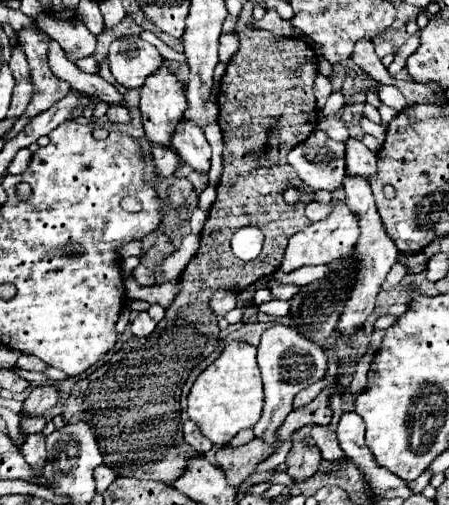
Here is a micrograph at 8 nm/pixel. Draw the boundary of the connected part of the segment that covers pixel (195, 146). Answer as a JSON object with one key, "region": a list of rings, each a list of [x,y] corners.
{"region":[[[179,122],[177,132],[173,134],[171,146],[181,156],[181,162],[189,164],[195,172],[199,172],[199,174],[209,172],[211,148],[209,148],[209,142],[205,140],[201,128],[195,128],[193,124]]]}

